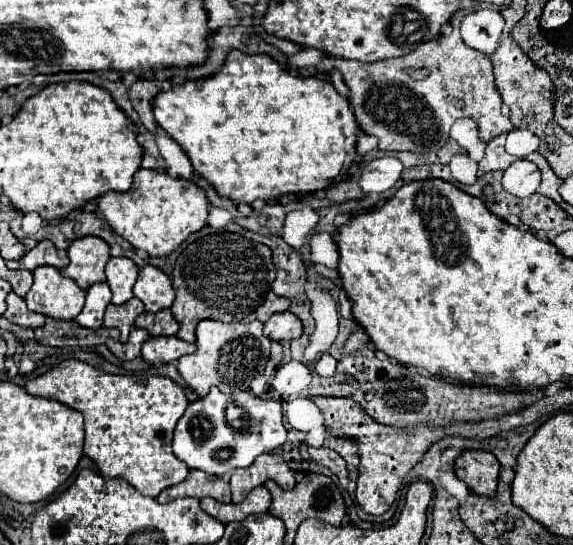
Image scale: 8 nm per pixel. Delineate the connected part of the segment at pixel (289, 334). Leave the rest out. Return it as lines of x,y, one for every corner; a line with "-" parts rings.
284,312
284,314
274,314
266,324
264,324
264,336
272,338
272,340
294,340
300,338
304,332
304,326
300,322
300,318
296,318
292,312

